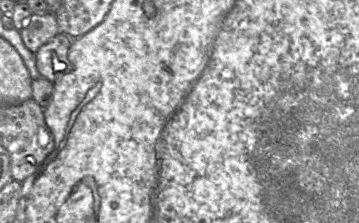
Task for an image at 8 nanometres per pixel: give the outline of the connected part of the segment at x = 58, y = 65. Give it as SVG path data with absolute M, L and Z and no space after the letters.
M59 33L35 53L36 66L42 77L54 83L71 69L68 53L73 39Z

